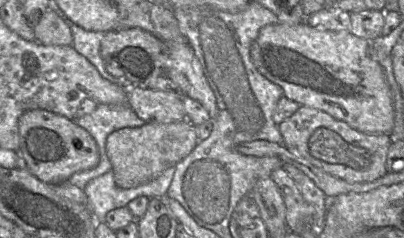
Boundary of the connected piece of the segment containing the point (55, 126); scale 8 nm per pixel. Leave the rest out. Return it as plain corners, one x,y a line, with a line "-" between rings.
43,109
24,112
18,121
22,167
39,180
59,185
76,172
96,167
100,161
98,146
91,134
74,120

